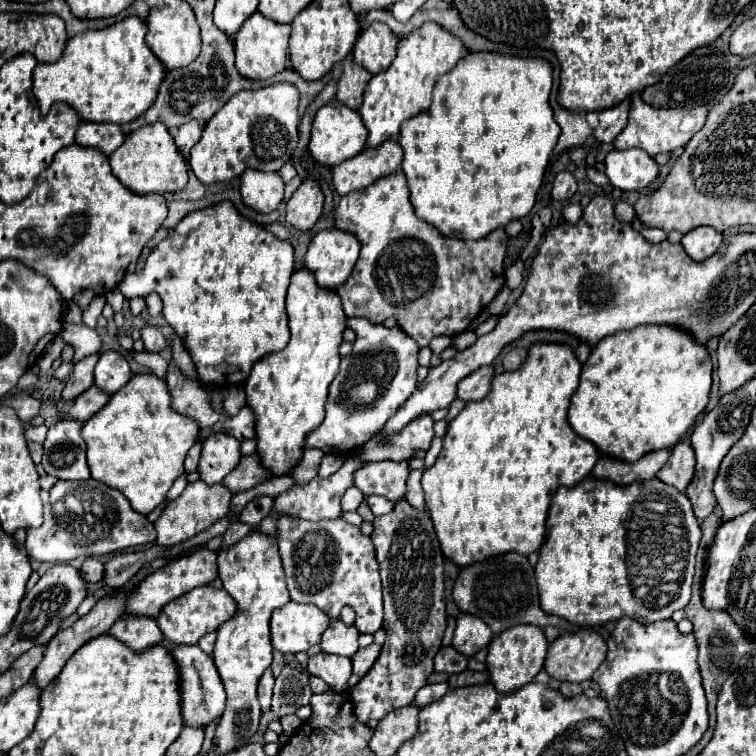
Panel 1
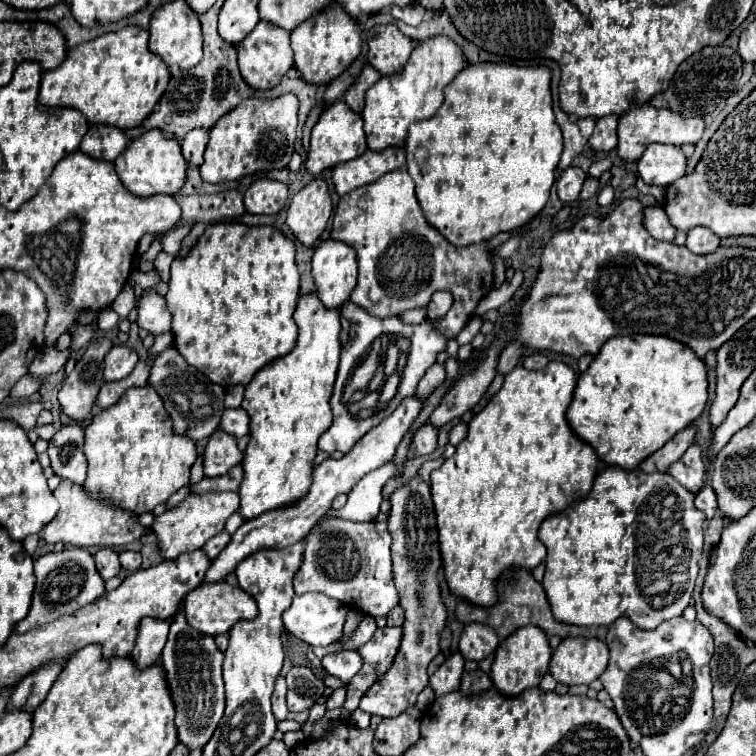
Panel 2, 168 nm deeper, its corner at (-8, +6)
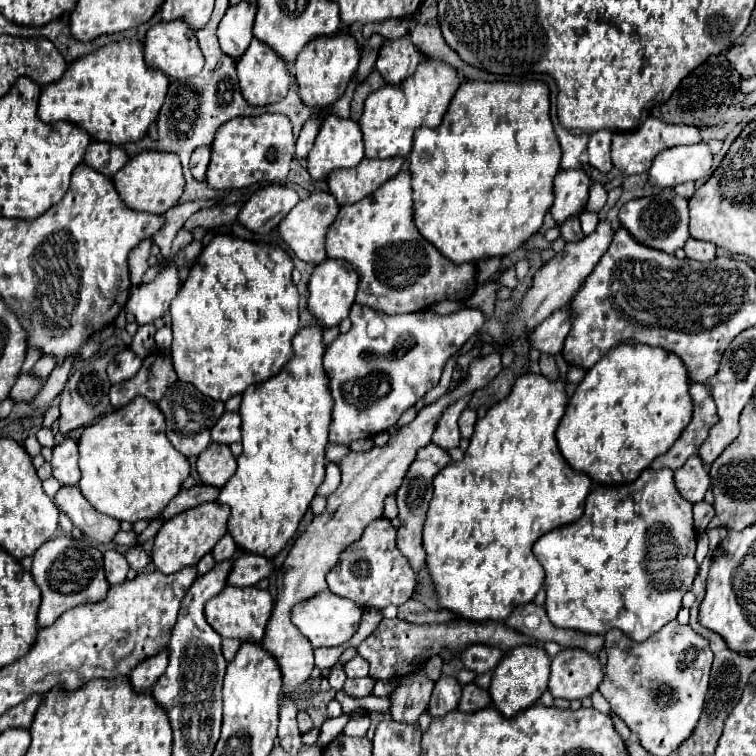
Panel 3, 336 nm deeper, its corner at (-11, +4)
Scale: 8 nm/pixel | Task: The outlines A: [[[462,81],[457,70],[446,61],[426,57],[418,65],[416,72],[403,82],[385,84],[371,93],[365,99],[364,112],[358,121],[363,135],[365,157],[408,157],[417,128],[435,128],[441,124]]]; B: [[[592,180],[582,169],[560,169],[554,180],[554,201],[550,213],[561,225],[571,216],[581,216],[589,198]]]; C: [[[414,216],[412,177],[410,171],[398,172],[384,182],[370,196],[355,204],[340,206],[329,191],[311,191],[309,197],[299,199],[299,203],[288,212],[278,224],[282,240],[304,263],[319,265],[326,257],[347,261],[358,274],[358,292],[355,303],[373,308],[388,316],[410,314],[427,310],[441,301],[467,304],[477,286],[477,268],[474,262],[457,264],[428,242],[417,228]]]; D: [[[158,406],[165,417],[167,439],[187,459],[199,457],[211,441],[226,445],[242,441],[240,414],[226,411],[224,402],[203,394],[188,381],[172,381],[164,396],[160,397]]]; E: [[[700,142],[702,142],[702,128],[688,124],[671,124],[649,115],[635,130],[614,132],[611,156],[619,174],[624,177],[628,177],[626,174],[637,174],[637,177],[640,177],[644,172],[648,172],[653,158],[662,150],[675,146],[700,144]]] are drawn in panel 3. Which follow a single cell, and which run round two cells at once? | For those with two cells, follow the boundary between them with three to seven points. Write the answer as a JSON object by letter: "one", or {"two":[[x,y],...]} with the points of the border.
{"A":"one","B":"one","C":{"two":[[340,206],[325,232],[326,256]]},"D":{"two":[[225,410],[210,430],[212,440]]},"E":"one"}

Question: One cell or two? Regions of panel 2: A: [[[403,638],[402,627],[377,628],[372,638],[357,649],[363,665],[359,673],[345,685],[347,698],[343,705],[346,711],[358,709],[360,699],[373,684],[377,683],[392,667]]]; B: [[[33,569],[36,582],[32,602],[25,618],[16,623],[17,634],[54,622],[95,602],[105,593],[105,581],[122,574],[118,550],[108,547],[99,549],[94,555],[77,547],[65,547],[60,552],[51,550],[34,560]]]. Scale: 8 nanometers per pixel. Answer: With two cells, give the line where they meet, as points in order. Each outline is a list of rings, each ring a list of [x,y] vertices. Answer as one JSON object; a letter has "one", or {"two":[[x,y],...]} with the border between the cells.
{"A":"one","B":{"two":[[93,555],[97,572],[105,580]]}}

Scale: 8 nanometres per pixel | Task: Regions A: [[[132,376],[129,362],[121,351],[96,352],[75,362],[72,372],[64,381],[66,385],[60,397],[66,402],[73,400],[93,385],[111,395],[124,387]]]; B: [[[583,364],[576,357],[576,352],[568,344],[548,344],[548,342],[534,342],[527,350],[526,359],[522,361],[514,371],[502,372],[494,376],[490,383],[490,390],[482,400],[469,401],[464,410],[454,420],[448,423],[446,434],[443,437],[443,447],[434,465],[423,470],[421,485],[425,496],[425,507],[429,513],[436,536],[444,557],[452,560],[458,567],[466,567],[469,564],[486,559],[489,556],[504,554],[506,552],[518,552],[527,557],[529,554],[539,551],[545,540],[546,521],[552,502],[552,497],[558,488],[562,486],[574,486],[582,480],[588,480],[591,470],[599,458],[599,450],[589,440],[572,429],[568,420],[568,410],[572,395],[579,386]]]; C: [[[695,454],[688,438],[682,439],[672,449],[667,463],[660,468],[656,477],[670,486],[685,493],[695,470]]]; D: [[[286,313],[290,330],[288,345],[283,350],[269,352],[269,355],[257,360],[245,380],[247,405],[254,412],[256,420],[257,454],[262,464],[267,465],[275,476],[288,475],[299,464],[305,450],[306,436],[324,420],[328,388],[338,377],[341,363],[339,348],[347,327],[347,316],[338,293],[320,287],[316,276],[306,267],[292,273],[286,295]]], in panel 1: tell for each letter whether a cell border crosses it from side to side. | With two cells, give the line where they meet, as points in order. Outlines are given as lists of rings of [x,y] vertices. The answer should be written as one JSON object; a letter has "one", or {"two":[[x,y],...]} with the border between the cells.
{"A":{"two":[[100,353],[93,370],[94,384]]},"B":"one","C":"one","D":"one"}

